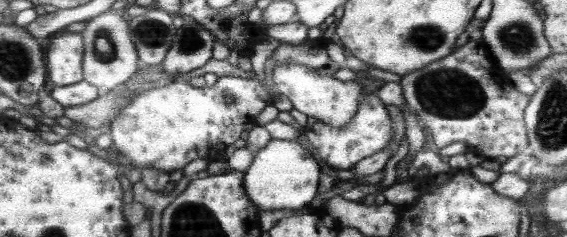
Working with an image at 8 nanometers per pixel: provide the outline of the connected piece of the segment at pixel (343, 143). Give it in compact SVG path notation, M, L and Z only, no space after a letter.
M367 94L362 104L358 106L358 113L351 119L347 126L329 126L321 121L313 126L305 128L307 140L316 148L317 154L332 169L351 170L372 154L386 148L393 140L394 118L388 110L388 106L382 102L377 94Z

